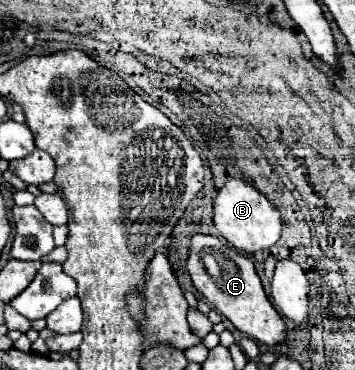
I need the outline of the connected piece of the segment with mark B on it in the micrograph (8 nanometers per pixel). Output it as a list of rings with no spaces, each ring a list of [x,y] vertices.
[[[229,180],[213,202],[213,224],[217,232],[235,246],[241,254],[255,254],[271,248],[281,236],[281,214],[271,206],[271,202],[243,180]]]

